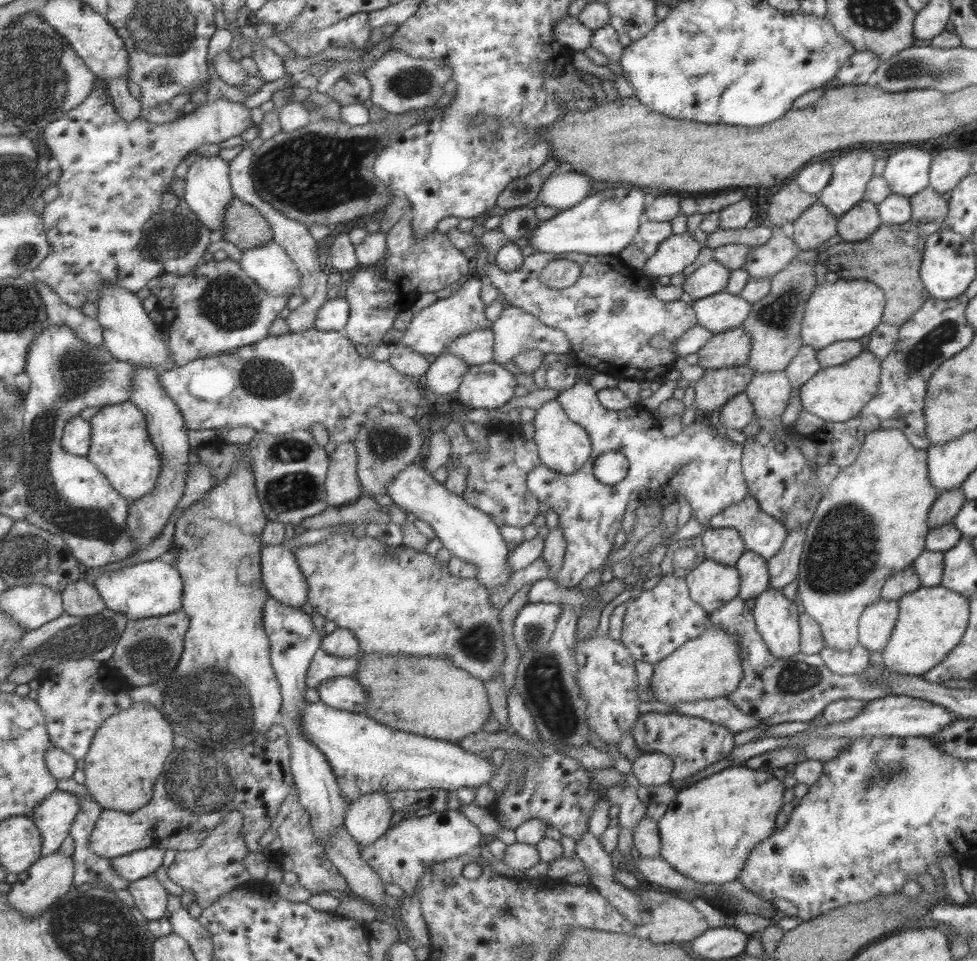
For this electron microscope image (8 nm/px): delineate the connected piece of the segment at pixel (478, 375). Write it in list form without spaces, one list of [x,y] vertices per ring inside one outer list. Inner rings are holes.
[[[491,360],[469,366],[452,398],[469,408],[498,408],[513,397],[515,385],[513,374]]]

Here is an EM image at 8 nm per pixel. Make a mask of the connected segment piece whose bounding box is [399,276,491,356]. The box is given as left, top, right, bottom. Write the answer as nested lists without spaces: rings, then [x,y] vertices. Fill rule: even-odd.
[[[471,276],[462,286],[454,286],[447,298],[436,299],[432,304],[413,313],[410,323],[403,333],[399,344],[408,346],[412,351],[423,356],[437,356],[446,350],[451,342],[460,336],[477,329],[489,329],[491,323],[485,319],[485,305],[480,299],[481,282],[478,277]]]

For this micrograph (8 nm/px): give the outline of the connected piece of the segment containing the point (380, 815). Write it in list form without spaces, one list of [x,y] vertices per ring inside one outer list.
[[[388,793],[364,794],[347,805],[343,826],[359,846],[370,845],[391,826],[394,810],[389,804]]]

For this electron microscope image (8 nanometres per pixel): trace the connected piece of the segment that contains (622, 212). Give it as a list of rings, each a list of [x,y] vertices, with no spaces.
[[[613,188],[586,196],[567,210],[561,210],[549,220],[539,221],[528,239],[529,246],[535,253],[563,254],[578,252],[597,256],[602,254],[617,255],[631,242],[635,242],[642,212],[648,200],[643,200],[643,192]]]

